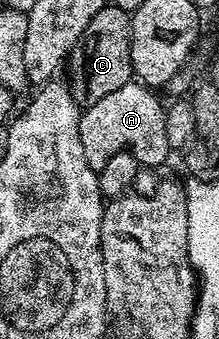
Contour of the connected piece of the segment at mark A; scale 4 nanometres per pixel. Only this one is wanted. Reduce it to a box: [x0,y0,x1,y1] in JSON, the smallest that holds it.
[80,79,170,171]

